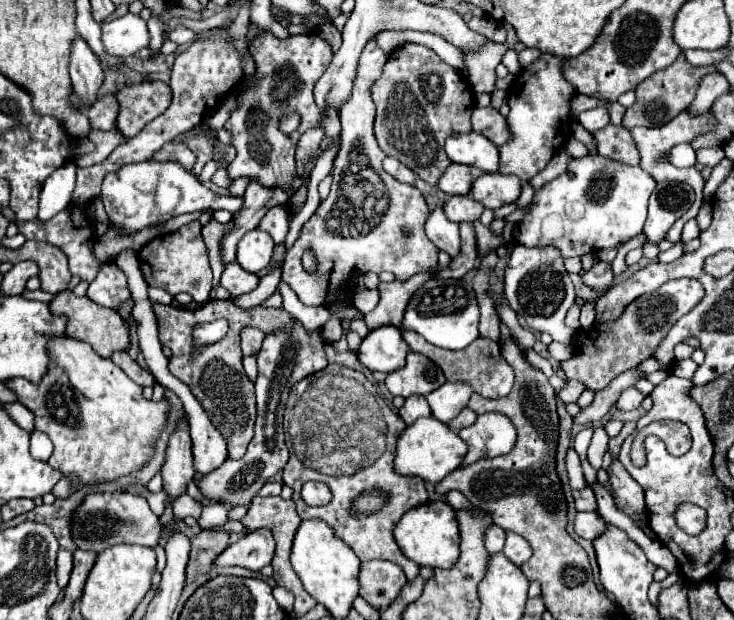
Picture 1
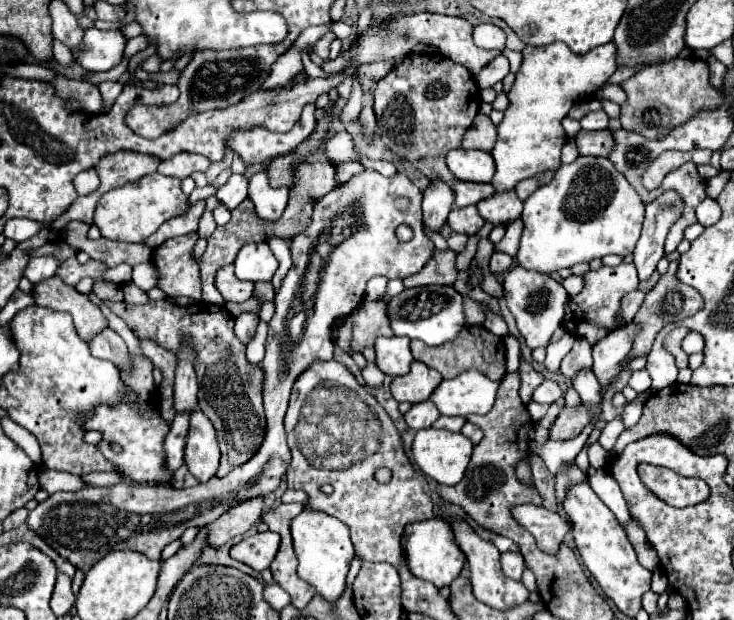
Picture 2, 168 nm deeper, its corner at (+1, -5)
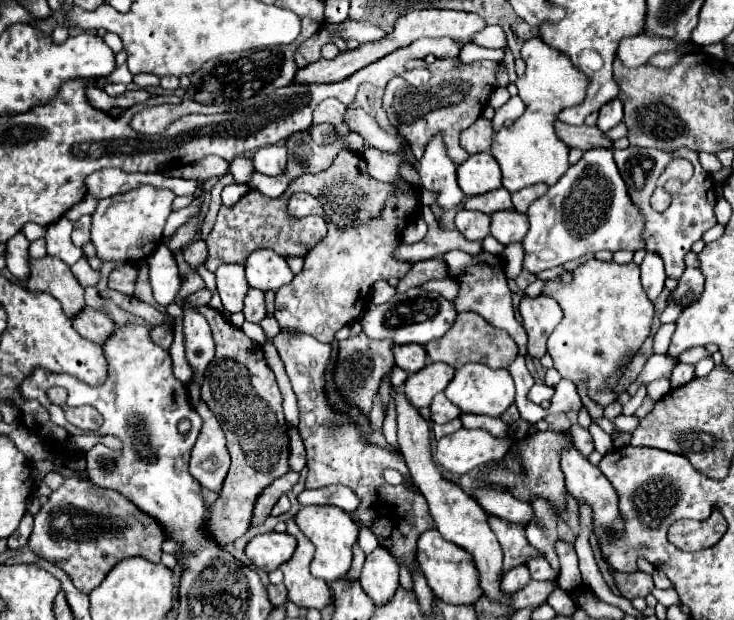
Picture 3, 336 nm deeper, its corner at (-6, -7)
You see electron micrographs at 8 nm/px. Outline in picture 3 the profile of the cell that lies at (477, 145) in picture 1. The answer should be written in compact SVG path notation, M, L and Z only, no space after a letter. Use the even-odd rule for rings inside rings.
M489 152L471 154L457 170L459 188L465 196L479 196L501 188L501 172L497 160Z

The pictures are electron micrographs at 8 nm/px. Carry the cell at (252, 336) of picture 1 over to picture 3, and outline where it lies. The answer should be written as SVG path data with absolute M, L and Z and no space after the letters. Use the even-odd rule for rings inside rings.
M249 288L247 296L245 296L245 320L247 322L261 322L265 318L265 300L263 300L263 292L257 288Z

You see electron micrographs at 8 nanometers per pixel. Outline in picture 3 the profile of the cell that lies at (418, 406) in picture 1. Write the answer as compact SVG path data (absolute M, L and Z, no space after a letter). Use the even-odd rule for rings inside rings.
M439 392L431 402L431 414L433 414L433 422L445 424L445 422L449 422L453 418L459 418L461 408L455 406L451 400L447 400L447 396L443 392Z

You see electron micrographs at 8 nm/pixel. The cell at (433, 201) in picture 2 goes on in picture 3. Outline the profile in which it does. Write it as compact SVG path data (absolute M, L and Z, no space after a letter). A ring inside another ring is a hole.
M435 134L429 140L419 162L419 176L425 188L439 192L437 206L441 210L455 208L465 198L457 184L457 164L449 158L441 134Z

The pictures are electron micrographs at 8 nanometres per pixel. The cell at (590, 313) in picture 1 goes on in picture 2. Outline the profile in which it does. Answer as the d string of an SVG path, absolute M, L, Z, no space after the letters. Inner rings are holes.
M576 338L574 348L562 360L562 366L560 366L562 374L572 378L580 368L592 366L592 354L590 354L590 350L592 350L592 346L588 344L586 338Z

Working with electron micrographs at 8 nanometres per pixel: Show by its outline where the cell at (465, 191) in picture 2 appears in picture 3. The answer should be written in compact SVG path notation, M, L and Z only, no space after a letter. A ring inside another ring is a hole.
M499 188L499 190L487 192L483 196L467 198L465 208L467 210L479 210L483 214L493 214L499 210L513 210L513 204L511 204L511 194L505 188Z

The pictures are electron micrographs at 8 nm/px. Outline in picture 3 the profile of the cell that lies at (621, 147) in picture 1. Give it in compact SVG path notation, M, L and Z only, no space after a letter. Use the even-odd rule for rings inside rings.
M555 120L555 134L559 136L559 140L563 140L569 148L579 148L579 150L589 150L589 148L611 148L611 140L607 140L603 136L603 132L599 132L597 126L569 126L563 124L561 120Z

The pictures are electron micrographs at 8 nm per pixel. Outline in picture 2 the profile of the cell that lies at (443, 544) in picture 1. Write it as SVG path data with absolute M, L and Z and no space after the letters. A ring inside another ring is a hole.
M432 518L432 520L422 520L422 522L412 522L404 528L404 536L402 536L402 544L404 544L404 552L406 552L406 564L410 568L410 572L416 578L428 580L434 586L442 588L448 586L462 570L466 556L460 550L460 546L454 540L454 530L452 526L448 526L446 520L440 518Z

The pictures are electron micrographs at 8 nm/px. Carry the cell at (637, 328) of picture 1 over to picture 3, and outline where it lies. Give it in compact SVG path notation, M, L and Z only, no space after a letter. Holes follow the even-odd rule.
M687 268L683 272L683 276L679 278L679 286L675 290L675 298L683 306L693 304L701 296L701 292L703 292L703 282L705 282L705 276L701 274L699 268Z

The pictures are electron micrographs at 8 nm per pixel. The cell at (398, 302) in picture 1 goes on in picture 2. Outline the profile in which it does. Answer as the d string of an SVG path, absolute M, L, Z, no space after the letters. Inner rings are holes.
M364 300L352 314L354 318L354 338L352 348L362 350L364 346L374 344L378 336L392 336L388 320L388 302L386 300Z

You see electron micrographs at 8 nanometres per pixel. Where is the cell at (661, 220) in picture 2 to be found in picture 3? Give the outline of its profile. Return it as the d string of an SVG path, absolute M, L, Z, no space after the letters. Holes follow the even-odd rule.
M647 252L645 260L641 262L641 286L647 294L647 298L653 302L665 284L665 272L663 272L663 260L655 256L655 252Z

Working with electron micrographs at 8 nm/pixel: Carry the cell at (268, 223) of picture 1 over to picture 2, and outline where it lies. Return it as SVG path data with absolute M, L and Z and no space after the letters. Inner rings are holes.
M262 170L250 178L248 198L254 202L254 210L256 210L258 218L262 218L266 222L276 222L282 216L284 206L288 202L288 190L284 190L284 188L274 190L268 184L268 178Z

